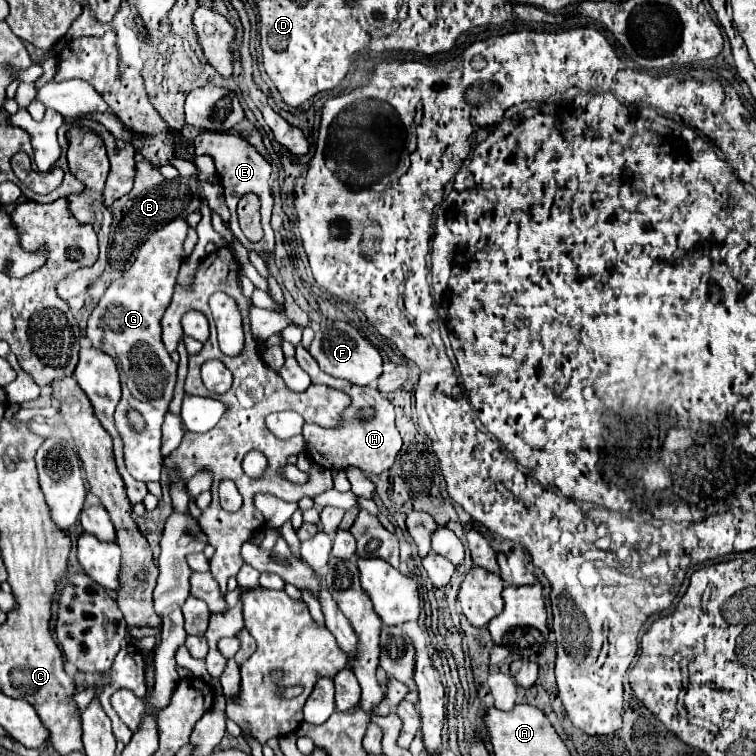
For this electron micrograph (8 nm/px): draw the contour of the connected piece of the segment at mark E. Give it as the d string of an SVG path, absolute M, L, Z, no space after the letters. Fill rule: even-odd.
M202 131L196 139L194 139L194 153L196 155L208 155L214 159L214 167L218 173L218 183L224 189L226 195L226 205L230 209L230 229L234 233L234 237L248 249L248 251L256 251L256 253L270 253L274 251L274 231L270 227L270 213L272 213L272 191L268 185L268 177L270 177L270 165L268 161L256 151L254 145L250 145L242 135L238 133L212 133L212 131ZM244 193L256 193L262 201L262 227L264 227L264 237L258 243L252 243L246 239L246 235L240 231L238 227L238 217L236 217L236 205L238 199Z

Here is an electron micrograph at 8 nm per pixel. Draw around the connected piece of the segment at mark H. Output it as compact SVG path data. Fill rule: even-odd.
M302 345L296 347L296 361L310 375L312 383L322 383L322 385L330 385L330 387L342 389L346 393L352 393L352 401L354 401L352 415L346 415L344 425L338 429L304 425L306 451L310 455L310 459L314 459L314 463L318 463L320 467L326 467L326 469L358 467L366 475L380 475L380 473L388 471L402 447L402 437L394 423L394 405L390 401L386 401L378 393L376 387L358 387L358 385L352 385L348 381L342 381L342 379L336 379L336 377L324 373L316 365L314 357ZM356 409L358 409L358 415L356 415Z

